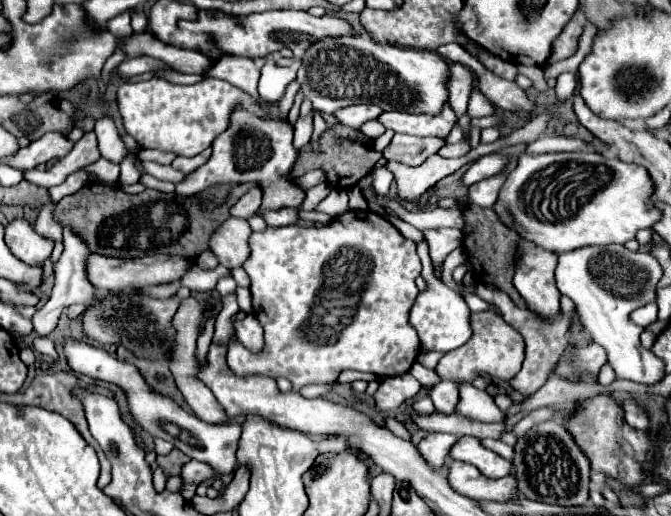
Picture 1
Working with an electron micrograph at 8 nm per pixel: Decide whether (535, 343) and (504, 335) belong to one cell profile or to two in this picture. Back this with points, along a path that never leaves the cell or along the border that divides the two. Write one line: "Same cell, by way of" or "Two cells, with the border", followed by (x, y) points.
Two cells, with the border (499, 312), (512, 327), (518, 330), (518, 333), (523, 337), (523, 344), (525, 344), (521, 369), (514, 377), (509, 378), (509, 381), (505, 384)

